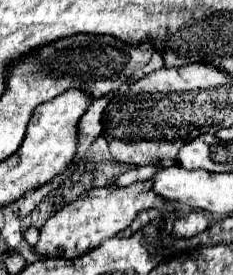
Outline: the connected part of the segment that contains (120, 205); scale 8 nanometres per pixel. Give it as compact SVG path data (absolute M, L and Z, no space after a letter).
M139 181L129 187L103 187L103 189L91 189L53 213L43 227L39 229L41 237L37 245L33 247L37 257L59 257L59 259L75 259L81 257L81 253L89 253L91 249L99 247L105 239L115 237L117 233L125 231L135 215L143 209L159 209L163 217L169 217L173 207L165 205L163 197L155 195L151 189L151 181Z

